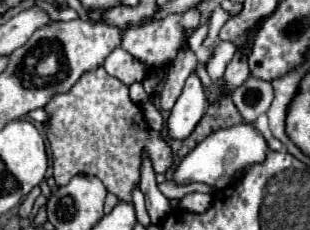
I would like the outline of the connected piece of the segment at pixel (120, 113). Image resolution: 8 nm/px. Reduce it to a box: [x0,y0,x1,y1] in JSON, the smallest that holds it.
[43,67,173,203]

